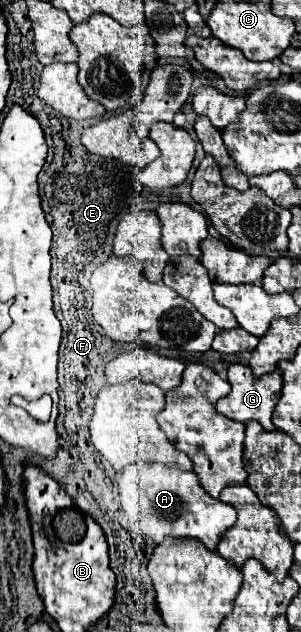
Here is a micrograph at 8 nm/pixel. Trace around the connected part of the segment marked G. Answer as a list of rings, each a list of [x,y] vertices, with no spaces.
[[[232,364],[228,368],[228,382],[232,386],[232,392],[226,396],[226,398],[220,398],[218,404],[216,404],[216,410],[230,418],[230,420],[236,420],[236,422],[250,422],[250,420],[256,420],[262,424],[262,428],[266,432],[272,432],[276,430],[274,424],[272,424],[272,412],[274,412],[274,406],[278,402],[278,394],[282,390],[282,378],[278,374],[266,374],[262,378],[254,378],[250,374],[250,366],[244,366],[244,364]]]

